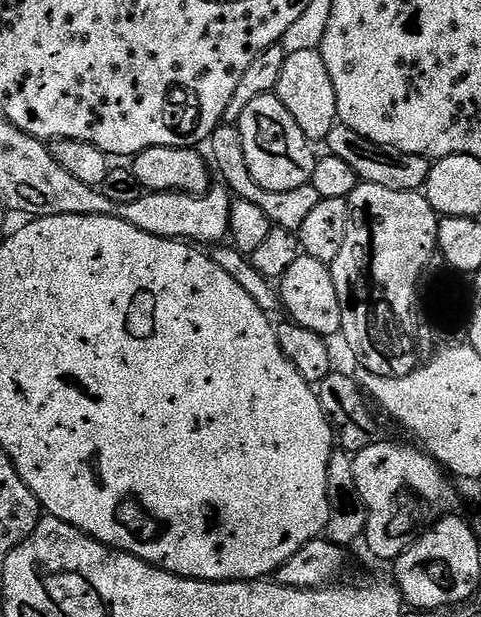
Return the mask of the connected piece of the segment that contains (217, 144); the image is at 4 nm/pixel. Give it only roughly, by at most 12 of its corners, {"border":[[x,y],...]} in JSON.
{"border":[[235,124],[209,135],[211,164],[236,199],[255,202],[270,225],[300,233],[322,200],[311,182],[263,190]]}

